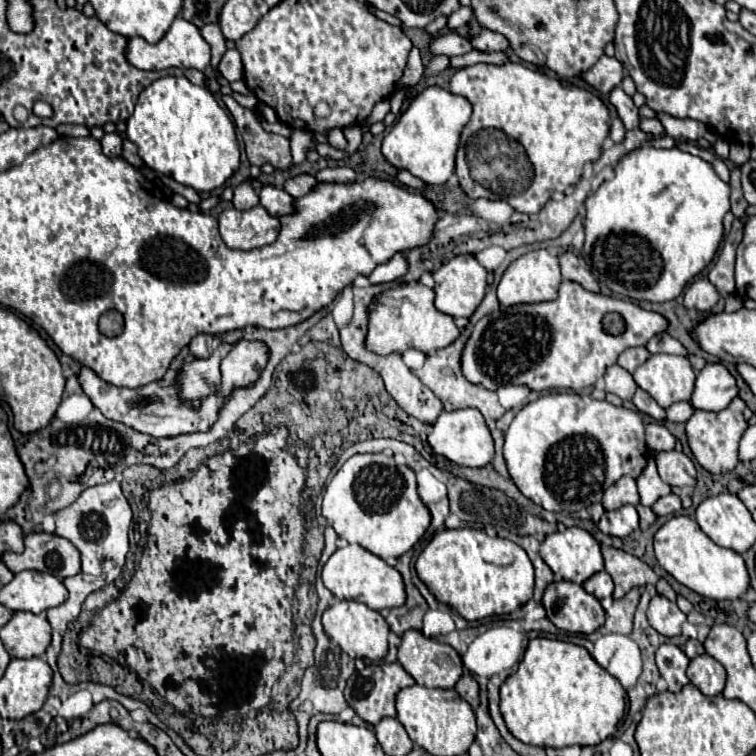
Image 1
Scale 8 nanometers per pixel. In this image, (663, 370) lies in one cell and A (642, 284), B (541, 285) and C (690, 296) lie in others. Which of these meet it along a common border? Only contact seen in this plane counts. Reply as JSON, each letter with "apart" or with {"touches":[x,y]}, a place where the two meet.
{"A":"apart","B":"apart","C":"apart"}

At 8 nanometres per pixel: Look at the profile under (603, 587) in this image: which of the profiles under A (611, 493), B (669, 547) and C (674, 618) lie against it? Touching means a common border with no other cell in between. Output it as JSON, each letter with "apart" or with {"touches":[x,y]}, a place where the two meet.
{"A":"apart","B":"apart","C":"apart"}

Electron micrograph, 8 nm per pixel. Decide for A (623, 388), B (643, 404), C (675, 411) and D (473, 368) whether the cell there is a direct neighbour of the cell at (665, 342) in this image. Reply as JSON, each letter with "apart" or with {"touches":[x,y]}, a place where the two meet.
{"A":"apart","B":"apart","C":"apart","D":{"touches":[653,336]}}

